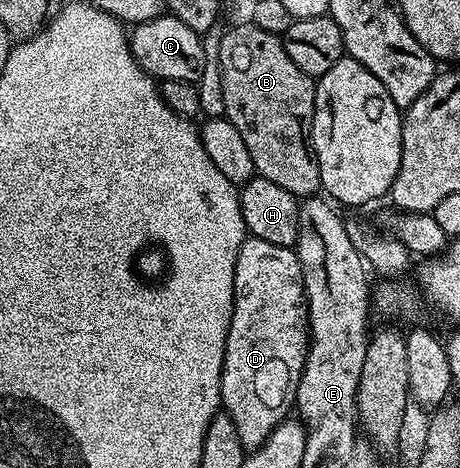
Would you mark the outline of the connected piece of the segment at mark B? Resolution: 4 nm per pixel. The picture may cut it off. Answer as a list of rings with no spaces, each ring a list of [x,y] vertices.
[[[252,21],[238,23],[231,31],[223,30],[220,41],[220,61],[217,70],[222,71],[222,107],[224,118],[236,125],[248,153],[252,156],[252,165],[261,178],[288,189],[299,200],[317,196],[322,191],[322,182],[318,172],[318,161],[310,144],[310,126],[314,120],[315,80],[288,57],[285,42],[279,36],[260,29]]]

